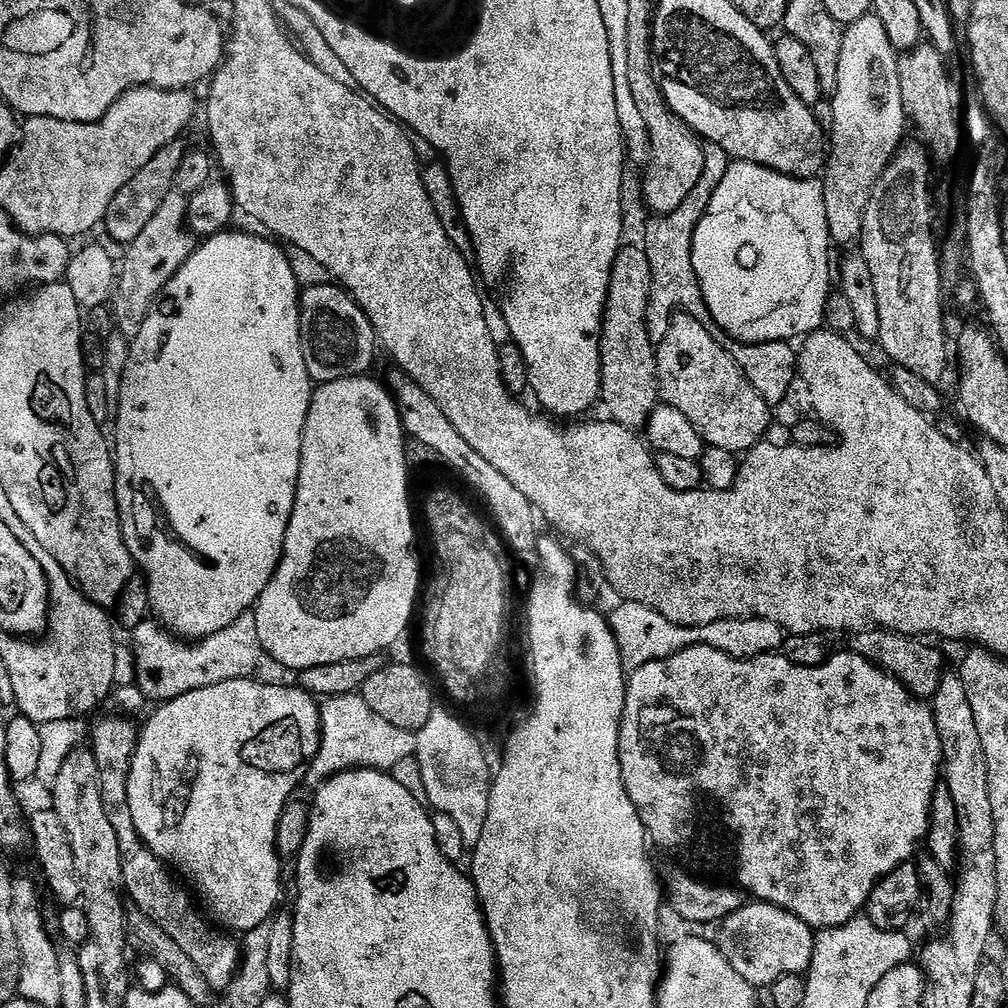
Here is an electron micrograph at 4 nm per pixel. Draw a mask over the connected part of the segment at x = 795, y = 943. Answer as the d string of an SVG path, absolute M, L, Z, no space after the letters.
M763 902L745 903L734 914L719 925L720 953L728 959L730 966L746 978L753 986L771 986L784 975L807 973L814 958L816 932L802 918L790 914L787 908Z

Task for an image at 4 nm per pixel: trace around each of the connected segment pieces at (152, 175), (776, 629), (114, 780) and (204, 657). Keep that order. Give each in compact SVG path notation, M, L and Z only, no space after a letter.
M177 142L158 150L158 154L154 154L154 158L150 158L150 162L146 162L146 166L142 166L142 170L138 170L138 174L134 174L134 178L130 178L130 182L126 182L122 190L118 190L102 221L103 227L108 227L105 229L109 237L127 246L134 242L134 238L138 238L138 234L142 234L142 230L146 230L150 218L158 214L162 202L173 191L178 166L186 151L185 145L182 145L183 143Z
M620 602L620 605L610 612L610 623L614 638L618 642L620 657L628 670L641 668L646 662L665 660L695 644L705 644L714 650L722 650L727 656L749 660L755 656L779 653L786 639L784 629L769 620L719 620L701 628L683 628L652 608L647 608L645 604L631 602Z
M120 714L115 715L97 722L96 729L94 727L91 729L90 743L92 742L92 756L96 759L93 760L94 766L100 776L98 795L102 798L102 806L106 806L106 818L110 818L114 834L118 834L127 895L131 903L132 900L136 903L134 905L139 911L154 923L160 924L169 936L186 950L186 954L194 960L194 965L202 972L213 990L226 990L236 979L236 971L240 968L241 945L237 941L235 944L231 940L233 939L231 935L216 936L215 930L200 917L199 910L192 905L192 900L188 897L189 889L179 888L176 885L177 877L142 842L134 826L134 818L130 818L128 801L128 775L132 765L132 755L136 749L138 728L128 721L131 719Z
M252 614L240 616L234 623L228 624L226 630L218 630L218 634L210 634L204 640L181 640L155 618L143 620L131 629L130 636L130 647L136 663L135 685L148 702L182 698L182 694L190 694L206 686L218 686L218 682L251 677L255 673L252 671L262 661L258 622Z

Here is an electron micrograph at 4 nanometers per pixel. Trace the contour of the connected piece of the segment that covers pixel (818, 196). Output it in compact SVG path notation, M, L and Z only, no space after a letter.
M743 162L729 163L726 178L718 182L718 190L714 190L714 198L710 198L710 206L698 222L694 242L692 243L692 261L694 274L702 286L702 294L706 298L706 306L718 322L718 326L738 344L765 344L766 342L796 342L825 327L824 307L834 288L834 260L828 257L828 248L833 247L832 235L826 222L826 198L824 185L819 179L800 180L796 176L787 176L776 172L772 168L763 168L760 164L746 164Z

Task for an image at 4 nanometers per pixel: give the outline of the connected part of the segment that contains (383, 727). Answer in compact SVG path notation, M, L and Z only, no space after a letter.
M360 694L351 696L333 696L320 704L320 749L306 769L306 784L315 790L330 776L338 772L346 772L354 768L374 768L391 770L402 758L410 758L416 754L416 737L411 732L399 729L391 722L386 722L376 714L364 701Z

